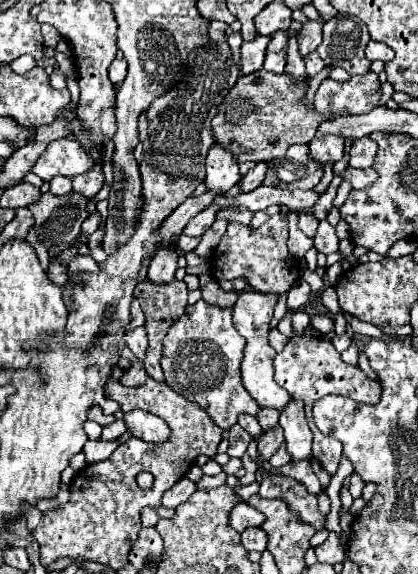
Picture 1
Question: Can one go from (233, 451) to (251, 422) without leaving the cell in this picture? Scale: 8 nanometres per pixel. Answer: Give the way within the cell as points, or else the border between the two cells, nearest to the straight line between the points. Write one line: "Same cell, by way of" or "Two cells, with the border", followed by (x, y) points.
Two cells, with the border (237, 422), (253, 438)

